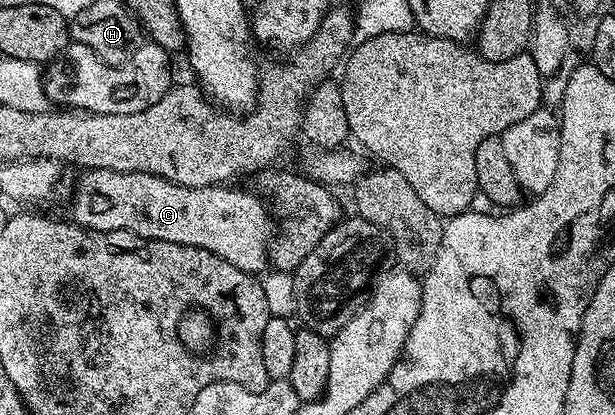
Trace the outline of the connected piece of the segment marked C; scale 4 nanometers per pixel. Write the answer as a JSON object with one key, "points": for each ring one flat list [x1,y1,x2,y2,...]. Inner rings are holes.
{"points":[[90,168,79,175,80,181,72,192,70,220,81,228,90,232,129,232,147,240,210,250,210,254,218,254,218,258,243,272,260,274,269,267,268,245,274,235,274,216,255,191,232,188,236,186,178,186,154,174,115,172,109,168]]}

